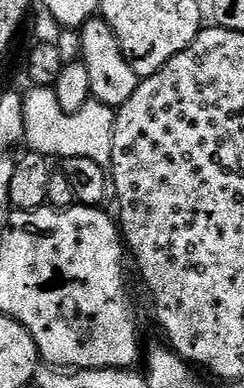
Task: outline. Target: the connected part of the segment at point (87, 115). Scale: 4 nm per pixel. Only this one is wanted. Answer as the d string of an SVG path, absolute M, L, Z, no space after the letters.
M29 86L24 96L24 137L31 150L37 155L55 157L60 161L70 157L90 157L90 161L98 161L105 169L112 166L112 150L114 149L114 121L116 111L105 103L89 101L82 105L76 113L62 111L53 88Z

